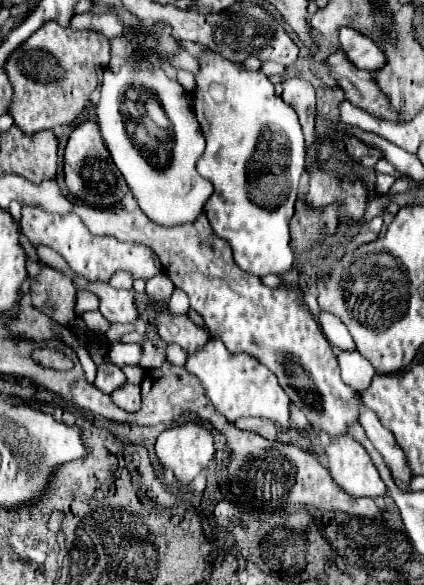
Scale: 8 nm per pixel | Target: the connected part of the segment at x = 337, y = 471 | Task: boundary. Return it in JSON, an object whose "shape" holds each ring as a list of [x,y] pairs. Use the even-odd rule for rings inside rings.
{"shape":[[[351,436],[333,440],[327,448],[331,478],[349,496],[381,498],[387,494],[379,470],[375,468],[369,452]]]}

